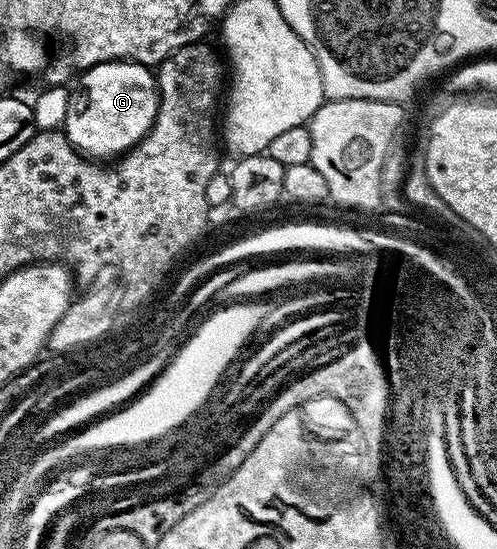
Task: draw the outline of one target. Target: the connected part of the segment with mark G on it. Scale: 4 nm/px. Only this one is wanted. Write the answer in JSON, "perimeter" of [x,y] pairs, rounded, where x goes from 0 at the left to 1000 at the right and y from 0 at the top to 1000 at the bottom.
{"perimeter":[[[217,111],[169,128],[161,140],[153,149],[155,164],[145,164],[139,180],[129,246],[157,279],[181,290],[233,290],[280,262],[308,230],[316,208],[316,144],[310,128],[276,111]]]}

